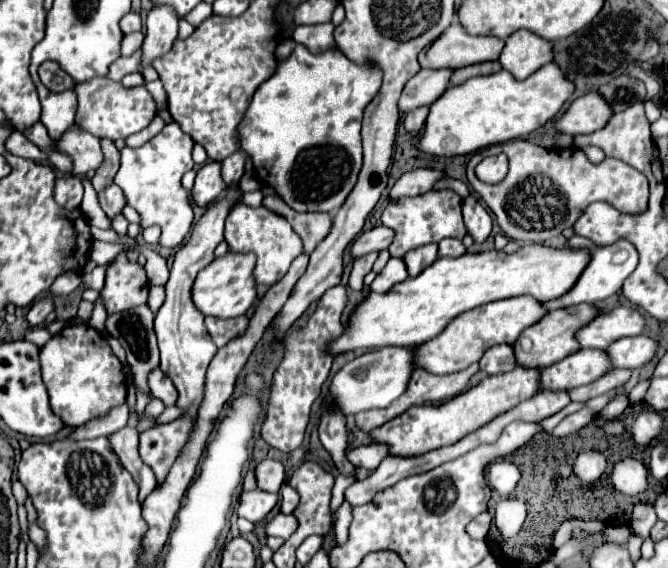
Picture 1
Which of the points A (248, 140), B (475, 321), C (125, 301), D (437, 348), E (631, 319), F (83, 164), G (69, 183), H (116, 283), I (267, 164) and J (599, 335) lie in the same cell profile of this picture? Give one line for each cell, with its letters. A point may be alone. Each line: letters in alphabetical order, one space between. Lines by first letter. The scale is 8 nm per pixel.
A I
B D
C H
E J
F
G

